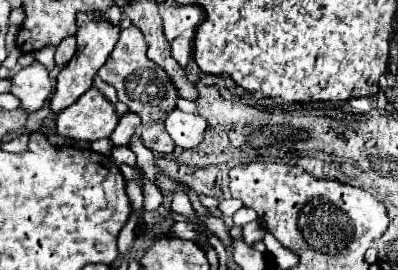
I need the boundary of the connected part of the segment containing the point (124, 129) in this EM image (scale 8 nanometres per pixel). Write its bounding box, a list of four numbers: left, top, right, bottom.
[112,112,140,144]

